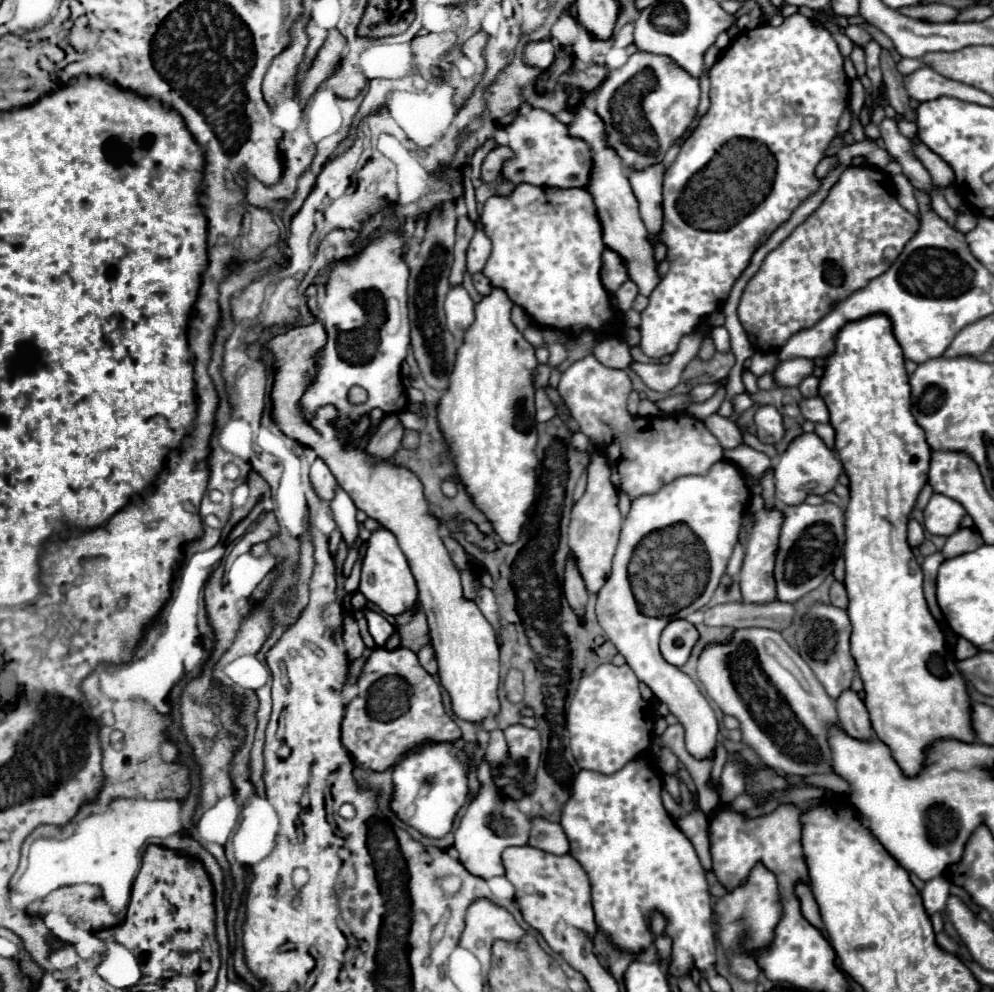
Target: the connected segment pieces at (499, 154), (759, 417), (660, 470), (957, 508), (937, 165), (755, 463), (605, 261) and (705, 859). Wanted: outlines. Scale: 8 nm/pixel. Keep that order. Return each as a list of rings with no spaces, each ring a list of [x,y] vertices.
[[[498,146],[496,150],[492,150],[482,164],[482,180],[484,182],[496,182],[502,176],[502,164],[506,160],[510,160],[510,148]]]
[[[760,406],[754,416],[758,428],[758,440],[764,444],[778,444],[784,436],[784,420],[774,406]]]
[[[592,354],[584,356],[562,374],[558,392],[580,430],[602,448],[610,464],[612,484],[620,494],[628,494],[630,500],[654,494],[678,476],[704,476],[712,464],[722,460],[724,450],[702,420],[684,412],[646,418],[630,414],[626,404],[632,382],[626,370],[608,368]]]
[[[934,494],[928,502],[928,506],[924,508],[924,528],[930,534],[938,534],[938,536],[950,536],[954,532],[960,530],[960,522],[966,516],[962,504],[958,504],[956,500],[942,496],[942,494]]]
[[[914,140],[914,154],[918,156],[918,160],[930,172],[934,186],[944,188],[944,186],[952,186],[954,184],[954,172],[952,172],[952,168],[938,154],[934,154],[930,148],[926,148],[920,140]]]
[[[740,444],[740,446],[734,448],[734,450],[726,450],[726,452],[724,452],[724,458],[730,460],[730,462],[734,462],[736,466],[746,468],[746,470],[756,478],[754,494],[760,494],[760,492],[762,492],[762,488],[760,488],[760,484],[758,484],[758,478],[762,476],[764,470],[768,470],[768,468],[772,466],[772,460],[770,460],[766,454],[754,450],[754,448],[750,448],[750,446],[746,446],[746,444]]]
[[[604,250],[602,254],[602,284],[608,292],[616,292],[622,282],[628,280],[628,274],[620,256],[612,250]]]
[[[696,806],[692,812],[680,816],[676,826],[684,832],[684,836],[694,844],[694,850],[700,858],[702,868],[710,870],[710,843],[708,837],[708,816]]]

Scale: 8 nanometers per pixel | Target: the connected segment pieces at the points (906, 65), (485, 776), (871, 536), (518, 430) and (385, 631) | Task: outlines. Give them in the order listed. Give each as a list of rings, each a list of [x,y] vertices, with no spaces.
[[[902,58],[902,60],[898,62],[898,70],[900,70],[902,74],[910,74],[910,72],[922,68],[922,66],[928,66],[928,64],[922,64],[922,60],[918,60],[918,58]]]
[[[482,762],[478,768],[478,780],[480,790],[474,796],[474,800],[468,804],[460,826],[456,830],[456,840],[453,847],[458,850],[458,860],[466,866],[468,872],[474,876],[480,876],[484,880],[494,876],[504,876],[506,870],[502,868],[502,852],[508,846],[526,846],[530,836],[530,816],[520,812],[516,802],[508,800],[500,788],[494,784],[492,768],[488,762]]]
[[[884,314],[848,322],[838,332],[836,348],[826,360],[826,370],[820,378],[820,396],[830,410],[830,424],[836,430],[836,452],[850,478],[850,502],[845,509],[844,586],[850,598],[846,612],[852,622],[852,656],[864,682],[864,704],[876,736],[890,748],[904,776],[918,776],[930,740],[976,740],[976,736],[974,728],[970,728],[966,680],[958,670],[946,678],[938,678],[928,668],[932,656],[942,656],[944,666],[956,666],[954,652],[946,652],[944,634],[938,632],[938,622],[928,610],[922,592],[922,568],[906,540],[908,516],[928,482],[932,454],[924,430],[910,414],[910,386],[902,348],[892,336],[890,320]]]
[[[494,288],[476,304],[476,322],[468,328],[454,370],[450,374],[450,386],[440,398],[438,422],[444,432],[450,454],[458,468],[458,478],[466,486],[474,504],[488,516],[502,542],[516,542],[526,522],[526,512],[534,502],[534,490],[538,487],[539,460],[534,454],[536,446],[536,422],[534,422],[534,386],[532,372],[538,366],[534,346],[510,322],[512,302],[504,290]]]
[[[368,608],[364,610],[364,614],[366,614],[366,620],[368,620],[368,630],[376,640],[376,646],[384,646],[388,636],[394,632],[394,626],[384,616],[380,616],[380,614],[376,614]]]

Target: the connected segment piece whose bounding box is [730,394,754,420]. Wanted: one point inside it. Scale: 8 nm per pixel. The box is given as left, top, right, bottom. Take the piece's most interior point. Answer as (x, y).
(742, 402)

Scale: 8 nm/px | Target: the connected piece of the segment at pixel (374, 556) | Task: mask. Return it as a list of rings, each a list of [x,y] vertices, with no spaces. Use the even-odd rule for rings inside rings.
[[[376,530],[368,538],[368,552],[362,562],[362,578],[358,588],[368,602],[374,602],[380,612],[388,616],[400,616],[406,610],[414,610],[418,606],[418,586],[410,572],[408,560],[402,554],[396,536],[390,530]]]

